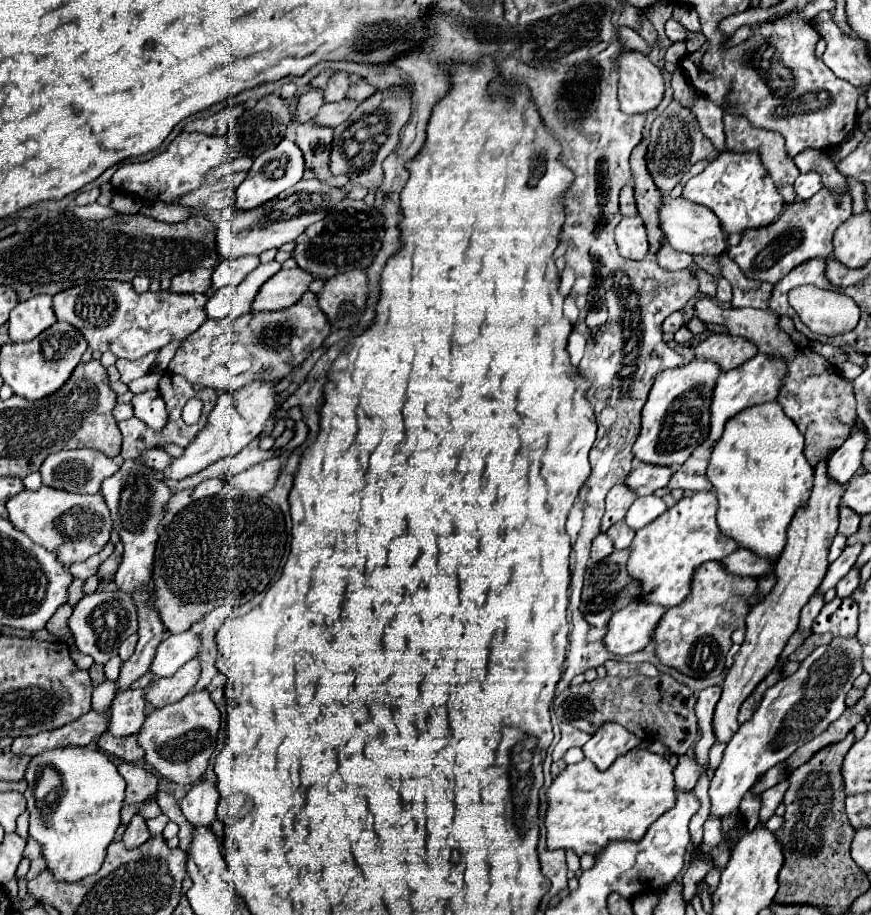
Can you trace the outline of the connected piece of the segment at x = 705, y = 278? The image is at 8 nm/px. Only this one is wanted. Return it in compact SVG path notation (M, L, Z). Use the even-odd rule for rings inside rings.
M692 271L692 273L696 273L700 291L702 291L704 295L714 297L714 295L716 295L716 281L714 281L714 277L712 277L710 273L704 273L704 271Z

